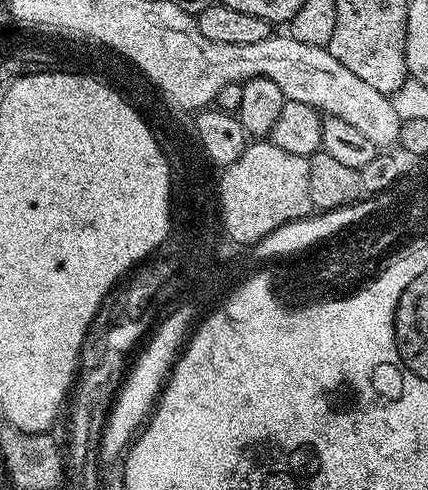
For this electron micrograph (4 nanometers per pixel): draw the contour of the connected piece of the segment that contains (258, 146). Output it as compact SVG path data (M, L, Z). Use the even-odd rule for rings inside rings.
M254 141L247 146L246 152L224 173L226 180L223 182L223 198L225 200L226 225L230 235L234 239L254 239L260 242L267 237L274 229L281 226L276 223L276 203L288 203L288 197L292 197L292 187L302 189L308 187L308 165L309 158L296 153L287 153L280 149L275 143L269 141Z

